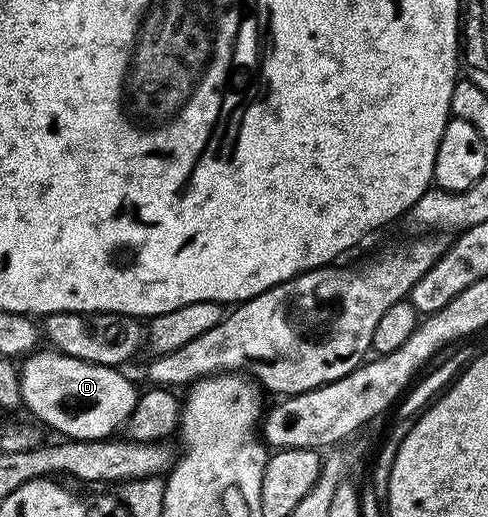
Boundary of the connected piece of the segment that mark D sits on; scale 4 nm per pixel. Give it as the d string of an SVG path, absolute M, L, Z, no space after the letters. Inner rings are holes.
M39 349L21 360L20 393L25 410L30 410L43 423L43 428L51 427L67 440L109 440L125 428L138 404L139 388L134 388L124 372L117 367L80 361L53 349Z

